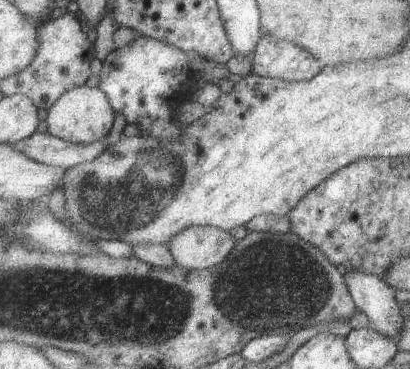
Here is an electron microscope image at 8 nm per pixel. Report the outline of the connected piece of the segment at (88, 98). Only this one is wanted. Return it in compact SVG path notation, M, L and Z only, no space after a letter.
M89 85L75 87L66 91L65 95L47 111L47 131L54 136L76 144L90 144L101 141L105 135L113 131L113 121L117 119L117 112L112 106L108 95L100 87Z

